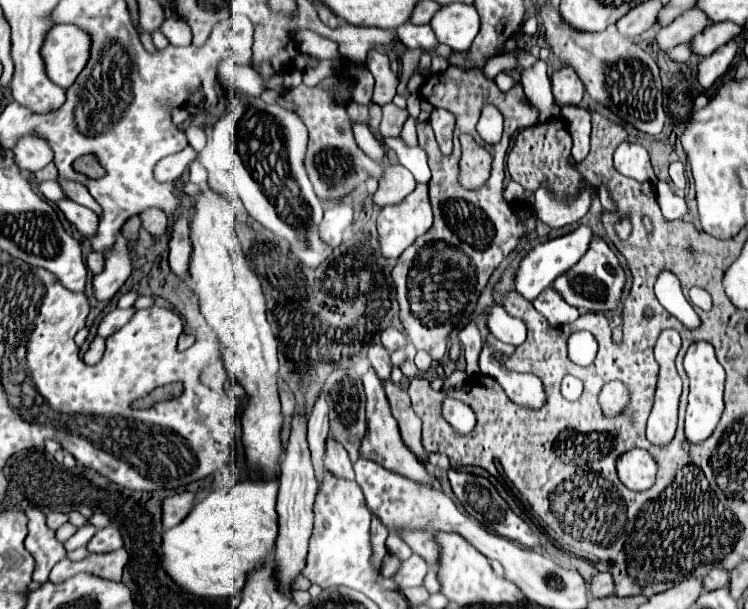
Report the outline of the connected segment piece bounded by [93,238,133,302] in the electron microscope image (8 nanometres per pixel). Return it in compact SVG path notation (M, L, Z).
M123 238L117 240L117 244L105 252L105 268L101 274L93 276L93 290L95 298L99 302L109 302L113 294L123 286L123 282L131 274L131 256L127 250L127 244Z

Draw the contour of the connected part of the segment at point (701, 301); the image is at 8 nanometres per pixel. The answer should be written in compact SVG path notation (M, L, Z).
M693 287L690 291L689 291L689 297L691 302L705 310L705 311L709 311L712 308L712 298L710 296L710 294L699 287Z

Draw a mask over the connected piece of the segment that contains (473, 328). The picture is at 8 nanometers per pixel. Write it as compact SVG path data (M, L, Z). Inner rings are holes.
M469 322L465 328L459 330L459 340L463 344L465 350L465 358L467 358L467 374L479 374L479 354L485 346L485 340L481 338L481 334L477 332L477 324Z

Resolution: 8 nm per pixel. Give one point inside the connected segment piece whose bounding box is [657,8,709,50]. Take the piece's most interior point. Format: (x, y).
(682, 29)

